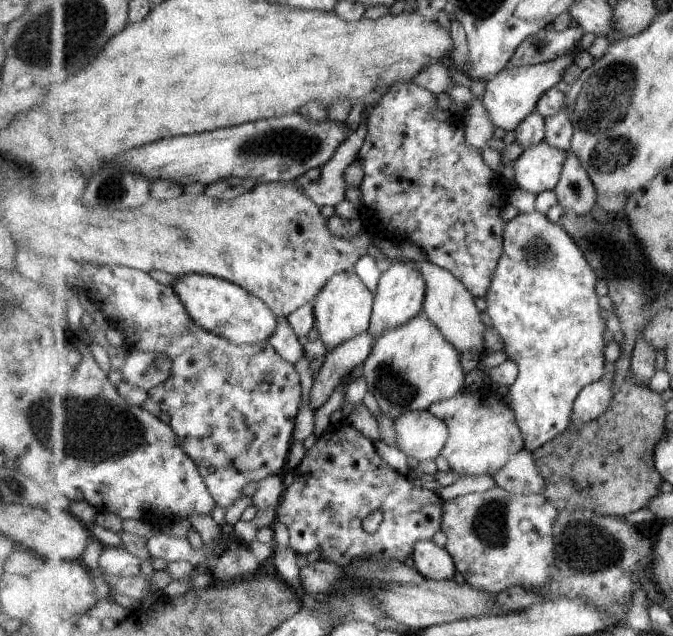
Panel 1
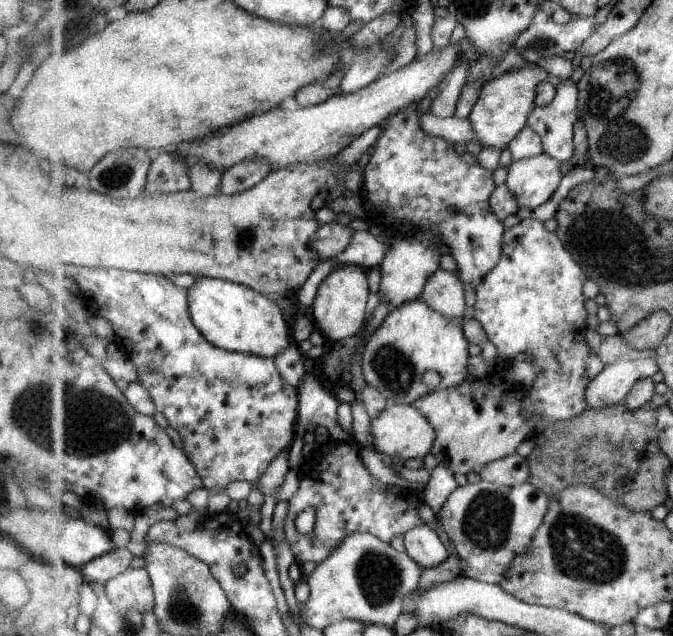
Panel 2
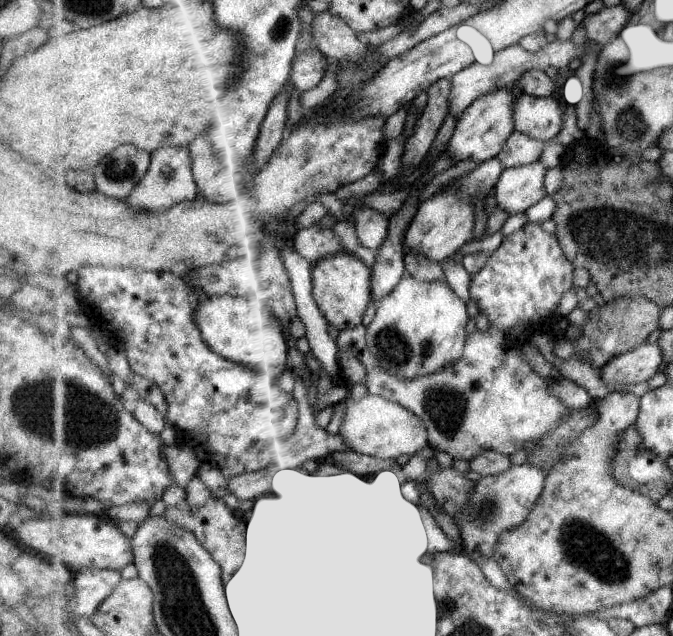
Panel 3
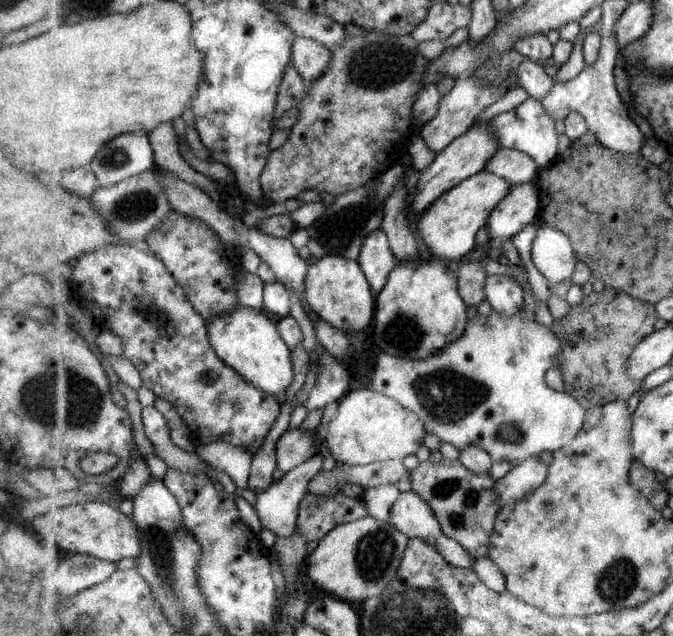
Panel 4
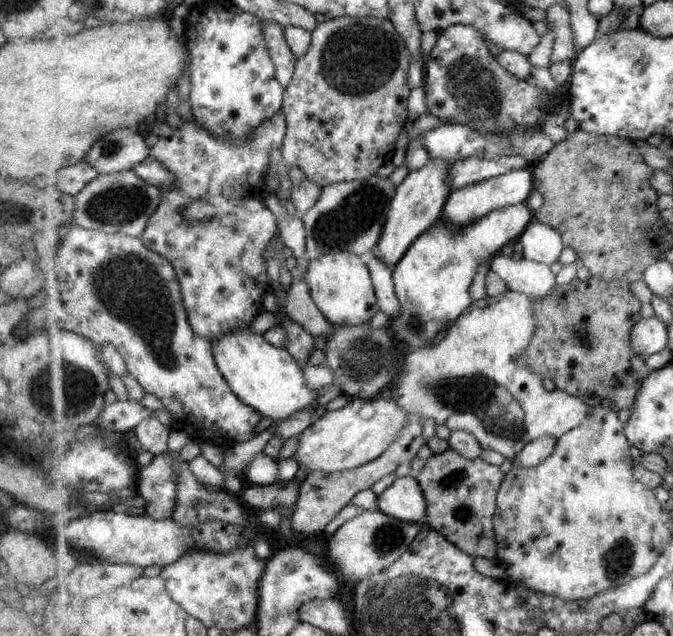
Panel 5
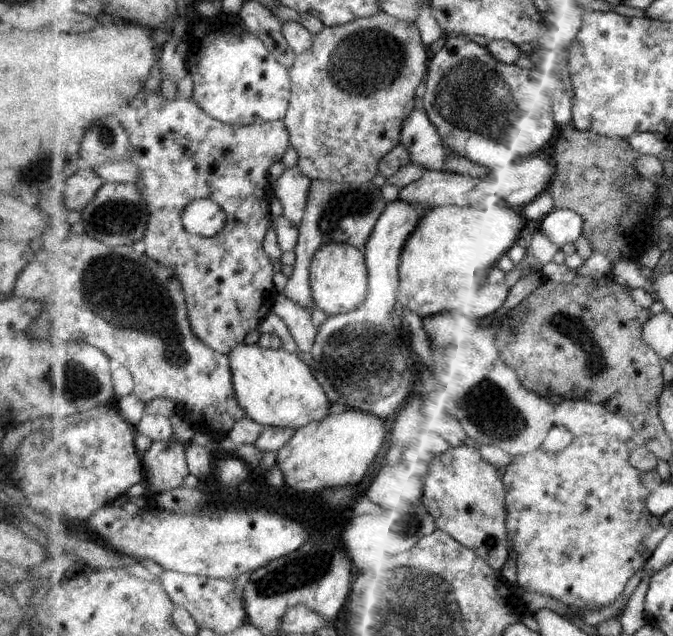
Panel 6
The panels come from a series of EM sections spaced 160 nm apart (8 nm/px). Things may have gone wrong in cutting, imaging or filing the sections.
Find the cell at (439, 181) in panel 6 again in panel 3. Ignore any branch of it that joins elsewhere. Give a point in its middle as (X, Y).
(521, 150)

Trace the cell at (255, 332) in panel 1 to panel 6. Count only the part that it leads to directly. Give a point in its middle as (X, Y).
(278, 388)

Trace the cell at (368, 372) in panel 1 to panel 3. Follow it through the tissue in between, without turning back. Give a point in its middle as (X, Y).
(420, 327)

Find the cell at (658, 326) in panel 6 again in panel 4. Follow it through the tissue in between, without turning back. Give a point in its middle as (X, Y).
(657, 351)

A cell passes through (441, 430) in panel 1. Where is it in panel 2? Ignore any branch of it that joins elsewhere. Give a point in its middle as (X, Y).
(402, 432)

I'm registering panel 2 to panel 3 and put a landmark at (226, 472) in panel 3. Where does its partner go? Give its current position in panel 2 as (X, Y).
(225, 468)

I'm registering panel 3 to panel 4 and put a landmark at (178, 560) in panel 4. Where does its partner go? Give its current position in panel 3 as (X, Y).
(185, 569)

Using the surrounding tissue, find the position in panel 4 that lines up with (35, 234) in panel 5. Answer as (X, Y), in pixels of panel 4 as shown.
(42, 244)

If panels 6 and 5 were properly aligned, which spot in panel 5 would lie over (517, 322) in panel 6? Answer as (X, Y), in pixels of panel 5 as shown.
(512, 321)

